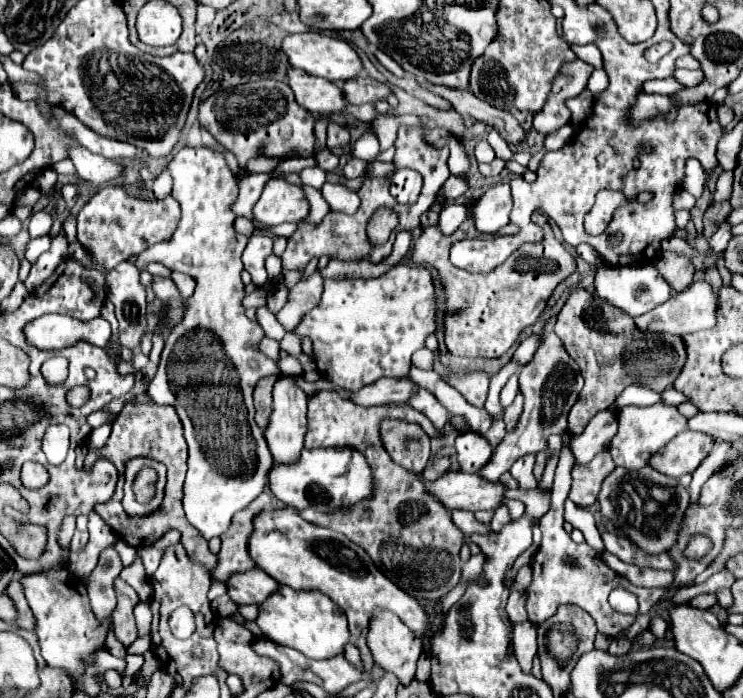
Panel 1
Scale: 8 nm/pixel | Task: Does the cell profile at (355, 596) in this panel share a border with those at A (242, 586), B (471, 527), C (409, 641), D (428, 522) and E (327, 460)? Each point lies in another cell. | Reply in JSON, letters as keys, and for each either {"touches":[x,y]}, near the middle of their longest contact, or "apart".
{"A":{"touches":[269,574]},"B":"apart","C":{"touches":[396,617]},"D":{"touches":[363,550]},"E":{"touches":[292,508]}}

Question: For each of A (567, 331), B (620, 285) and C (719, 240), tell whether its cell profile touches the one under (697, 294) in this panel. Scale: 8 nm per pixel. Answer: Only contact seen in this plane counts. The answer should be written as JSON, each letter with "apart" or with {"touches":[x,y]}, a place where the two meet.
{"A":{"touches":[653,331]},"B":{"touches":[655,307]},"C":"apart"}

